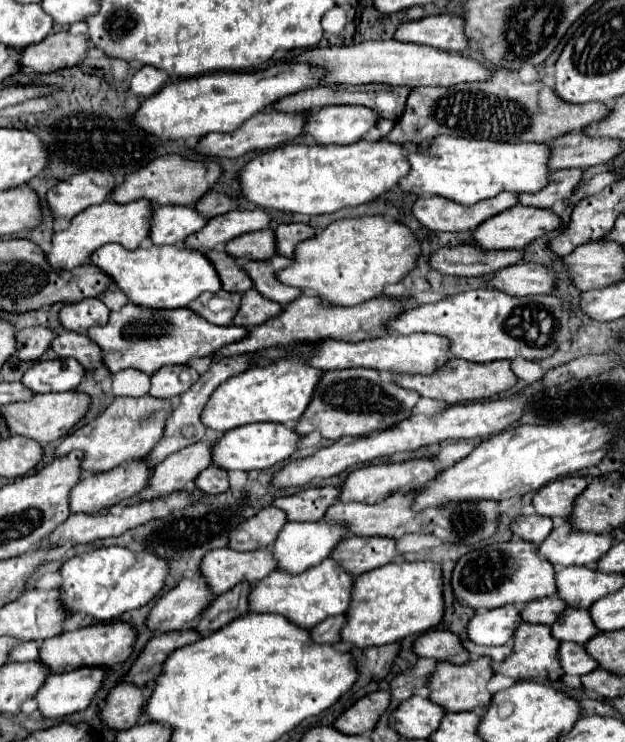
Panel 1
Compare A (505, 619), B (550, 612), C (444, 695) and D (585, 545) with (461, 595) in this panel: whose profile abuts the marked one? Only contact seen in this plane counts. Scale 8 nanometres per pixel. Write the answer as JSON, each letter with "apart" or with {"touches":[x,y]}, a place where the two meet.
{"A":{"touches":[499,606]},"B":{"touches":[539,598]},"C":"apart","D":{"touches":[545,558]}}

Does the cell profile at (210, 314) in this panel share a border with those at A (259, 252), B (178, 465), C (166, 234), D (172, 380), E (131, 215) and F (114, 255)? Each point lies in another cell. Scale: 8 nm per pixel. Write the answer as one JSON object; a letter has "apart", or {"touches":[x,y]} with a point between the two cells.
{"A":"apart","B":"apart","C":"apart","D":"apart","E":"apart","F":{"touches":[202,294]}}

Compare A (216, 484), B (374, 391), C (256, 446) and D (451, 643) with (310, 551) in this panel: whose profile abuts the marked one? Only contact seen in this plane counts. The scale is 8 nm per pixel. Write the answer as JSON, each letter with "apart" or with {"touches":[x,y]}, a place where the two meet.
{"A":"apart","B":"apart","C":"apart","D":"apart"}

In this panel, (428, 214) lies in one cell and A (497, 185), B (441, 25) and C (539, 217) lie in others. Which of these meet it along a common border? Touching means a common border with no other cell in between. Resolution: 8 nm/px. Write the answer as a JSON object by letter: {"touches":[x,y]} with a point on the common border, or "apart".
{"A":{"touches":[468,204]},"B":"apart","C":{"touches":[493,216]}}

